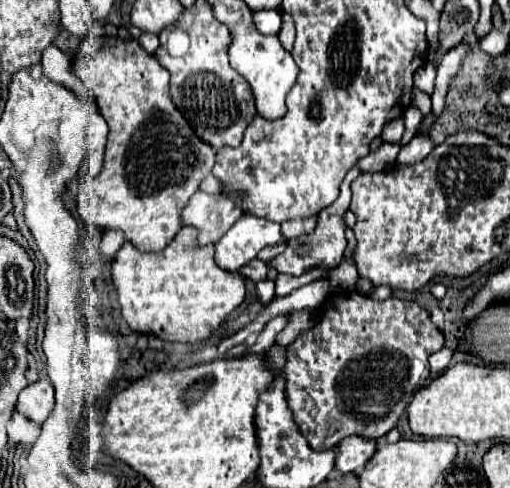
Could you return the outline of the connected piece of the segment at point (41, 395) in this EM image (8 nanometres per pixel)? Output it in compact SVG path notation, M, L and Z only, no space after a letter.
M40 379L40 381L28 385L20 393L16 409L26 419L30 419L34 423L44 423L54 409L54 387L52 387L52 383L48 379Z

